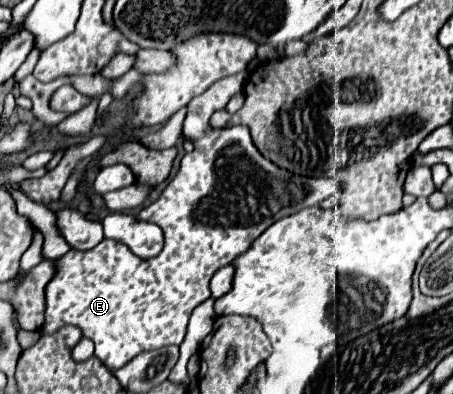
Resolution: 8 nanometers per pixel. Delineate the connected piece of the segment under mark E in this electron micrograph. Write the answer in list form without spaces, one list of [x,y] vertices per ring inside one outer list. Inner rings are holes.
[[[245,70],[235,76],[223,78],[215,82],[207,92],[193,98],[187,106],[183,134],[195,136],[195,140],[197,136],[203,138],[195,142],[195,150],[191,154],[183,156],[179,172],[167,184],[159,200],[143,208],[137,216],[137,220],[153,222],[163,230],[165,246],[159,256],[143,260],[119,240],[106,238],[93,250],[69,250],[63,258],[57,260],[57,274],[47,284],[47,310],[45,324],[41,328],[43,334],[51,334],[53,330],[59,330],[67,324],[81,328],[83,336],[93,340],[95,356],[111,372],[119,370],[141,352],[163,348],[169,344],[181,346],[187,332],[189,316],[193,308],[197,308],[197,304],[205,302],[211,296],[209,280],[219,268],[231,264],[239,254],[247,252],[253,240],[259,238],[263,230],[267,230],[273,222],[291,216],[307,206],[315,206],[337,192],[339,184],[335,178],[305,178],[277,168],[255,148],[251,134],[245,126],[231,126],[223,130],[209,128],[209,116],[224,109],[233,94],[244,90],[249,75],[248,70]],[[291,186],[297,188],[297,194],[291,194]]]

